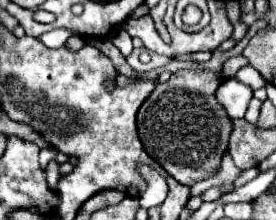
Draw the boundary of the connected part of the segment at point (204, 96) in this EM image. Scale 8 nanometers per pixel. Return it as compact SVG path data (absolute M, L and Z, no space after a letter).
M179 70L171 80L157 84L137 114L139 138L147 154L185 186L213 176L227 152L233 120L215 98L221 80L221 74L211 70Z

